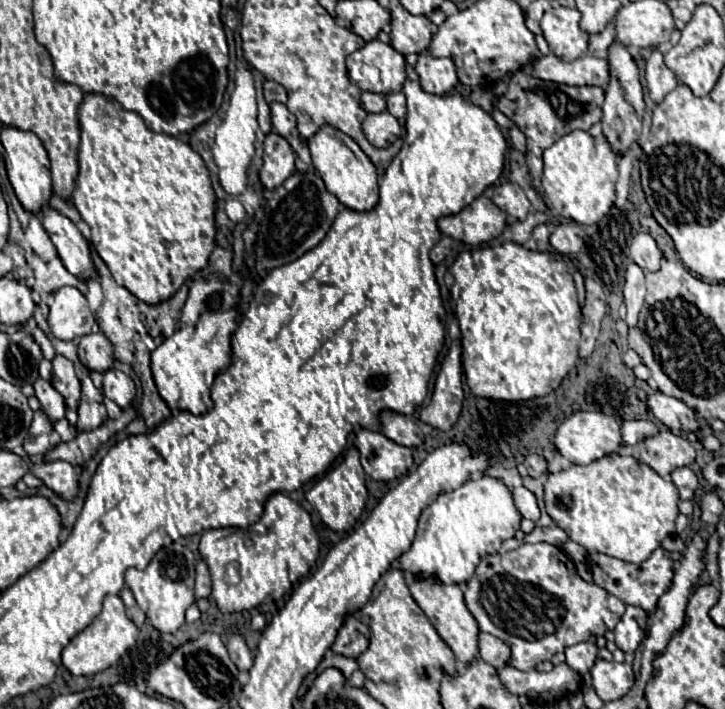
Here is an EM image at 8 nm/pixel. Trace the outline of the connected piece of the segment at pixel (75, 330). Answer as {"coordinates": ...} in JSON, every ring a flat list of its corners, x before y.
{"coordinates":[[63,286,55,292,49,306,49,326,61,340,73,340,91,332,95,316,87,304,87,298,73,286]]}

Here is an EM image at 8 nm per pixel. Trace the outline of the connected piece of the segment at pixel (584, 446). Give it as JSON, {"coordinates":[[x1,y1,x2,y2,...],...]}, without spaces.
{"coordinates":[[600,410,577,411,557,428,553,444,567,460,571,460,573,464,585,466,585,464,591,464,603,456,617,452,617,448,623,446,623,438,621,438,619,428,621,428,621,424,613,416,607,416]]}

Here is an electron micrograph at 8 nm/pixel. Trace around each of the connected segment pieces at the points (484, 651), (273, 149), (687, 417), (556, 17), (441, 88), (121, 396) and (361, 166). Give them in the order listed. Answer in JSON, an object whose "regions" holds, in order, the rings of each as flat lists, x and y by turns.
{"regions":[[[479,634,479,656,491,664,493,668,503,668,507,666,507,660,511,656,511,650,505,642,501,642,499,638,491,636,491,634]],[[269,132,263,142,263,168,259,172,261,184,267,190,275,190,295,170,295,152,289,142,277,132]],[[655,392,647,400,649,410,655,414,657,420,661,420,669,430,673,432,695,432,699,430,699,420,687,404,683,404,677,398,671,398,667,394]],[[555,4,543,14,541,30,549,48,561,60,575,60,589,50,589,34,579,26,581,12]],[[419,54,415,72,421,78,421,88,431,94,449,94,455,88,455,84,459,84,455,64,451,58]],[[111,368,103,376,103,394,117,402,121,408,129,408,135,396,135,384,127,374]],[[323,124,307,140,307,146,311,150,315,170,321,174,327,190,333,196,337,196,337,200,343,206,361,212,361,210,371,210,377,204,377,200,379,200,379,186,377,186,379,174,377,174,377,168,351,136,343,134,341,130,333,128,329,124]]]}

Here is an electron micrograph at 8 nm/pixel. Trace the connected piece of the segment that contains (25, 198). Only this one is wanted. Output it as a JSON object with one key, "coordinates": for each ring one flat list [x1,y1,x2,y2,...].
{"coordinates":[[1,126,1,142,5,148,5,166,7,166,7,174,11,180,11,186,19,198,19,202,23,204,25,210,29,212,39,212,49,196,51,196,51,174,49,174,49,158,47,158,47,150,43,146,43,142,37,138,35,132,29,130,19,130,19,128,11,128,11,126]]}

